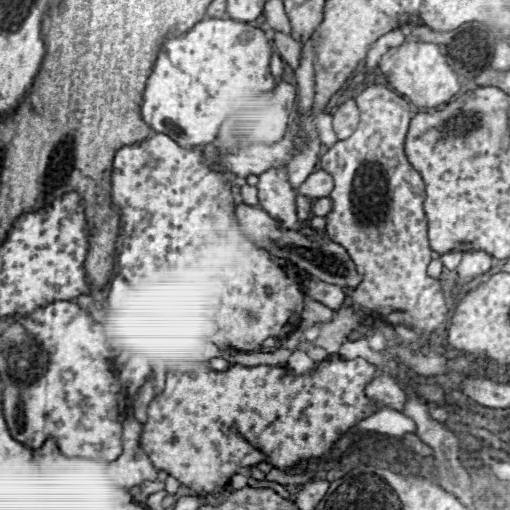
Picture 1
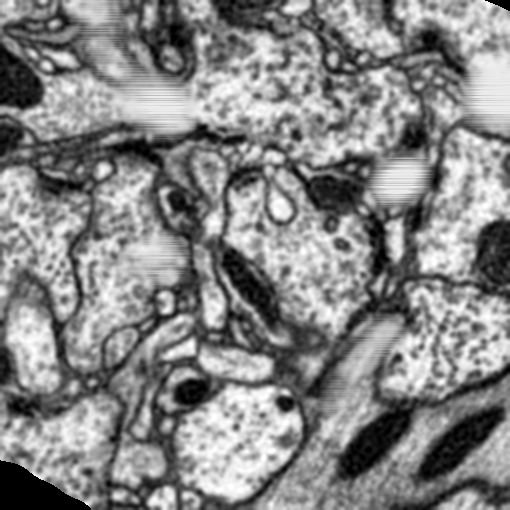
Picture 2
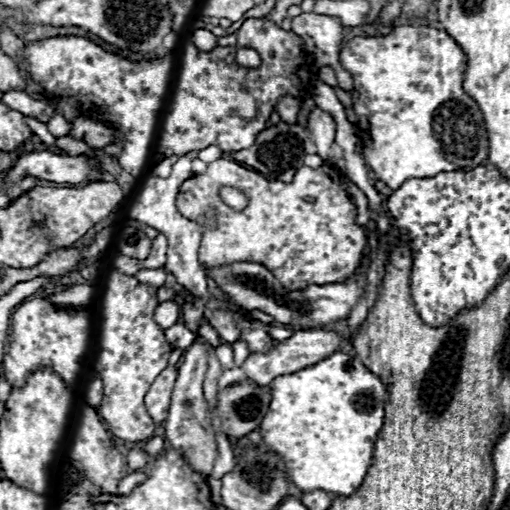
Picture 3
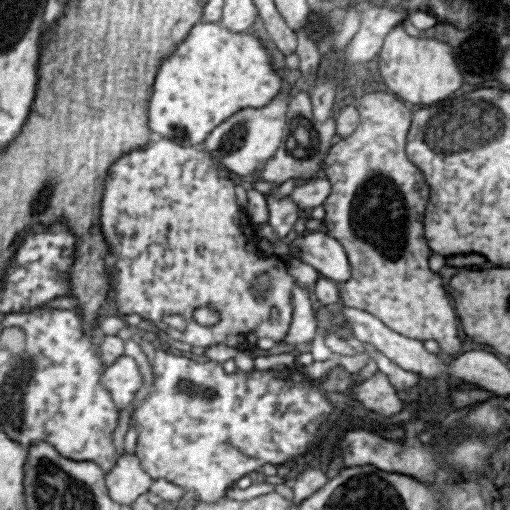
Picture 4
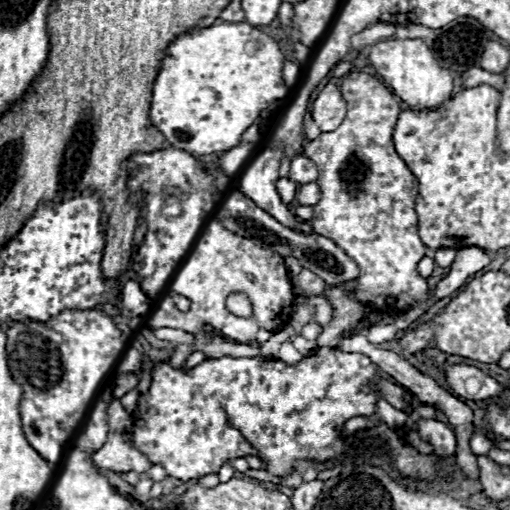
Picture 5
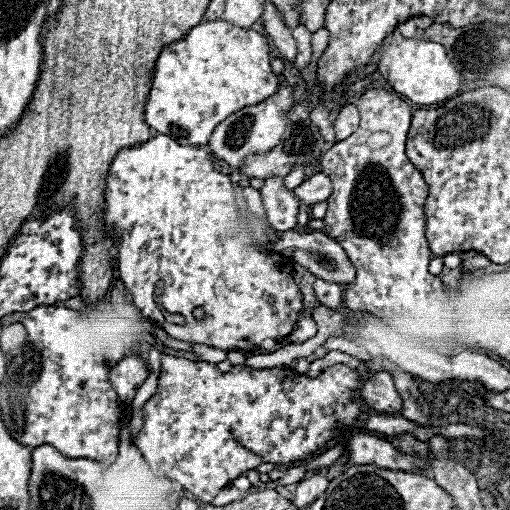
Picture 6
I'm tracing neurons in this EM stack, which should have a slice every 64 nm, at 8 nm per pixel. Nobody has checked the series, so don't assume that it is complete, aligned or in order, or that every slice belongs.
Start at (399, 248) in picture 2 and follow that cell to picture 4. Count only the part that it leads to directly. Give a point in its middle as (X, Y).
(112, 326)

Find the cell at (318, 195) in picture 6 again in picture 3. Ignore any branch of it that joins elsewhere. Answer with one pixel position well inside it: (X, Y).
(180, 337)

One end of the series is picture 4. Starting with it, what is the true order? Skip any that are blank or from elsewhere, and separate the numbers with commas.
4, 6, 1, 5, 2, 3

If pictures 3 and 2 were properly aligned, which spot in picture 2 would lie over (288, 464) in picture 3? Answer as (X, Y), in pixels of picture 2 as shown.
(185, 459)

